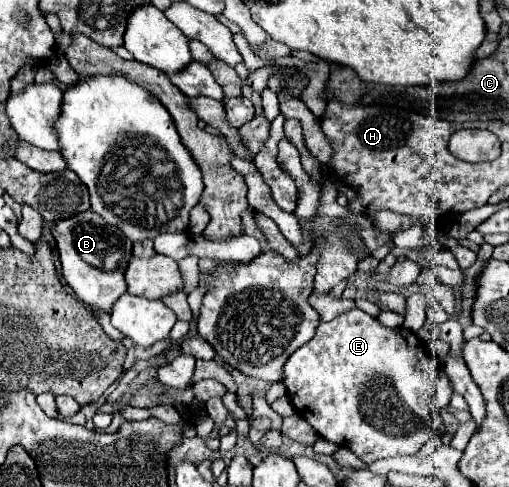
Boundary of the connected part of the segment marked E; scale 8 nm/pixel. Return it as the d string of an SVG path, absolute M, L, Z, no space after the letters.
M354 308L332 322L322 322L316 336L286 360L280 382L296 412L318 432L318 436L350 448L362 462L372 464L380 458L416 454L430 438L442 434L444 426L432 418L428 428L430 410L424 410L434 400L436 378L436 358L432 354L428 356L428 348L414 332L406 328L384 328L376 318Z

